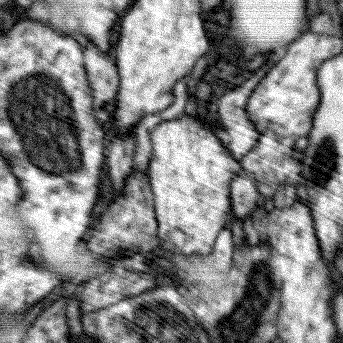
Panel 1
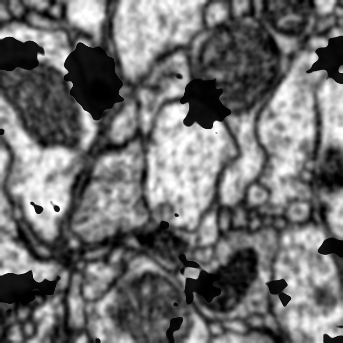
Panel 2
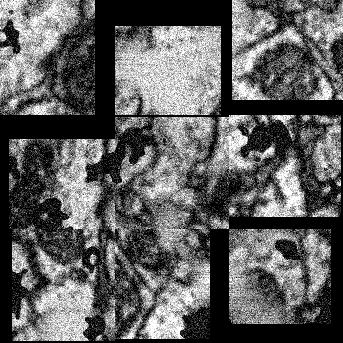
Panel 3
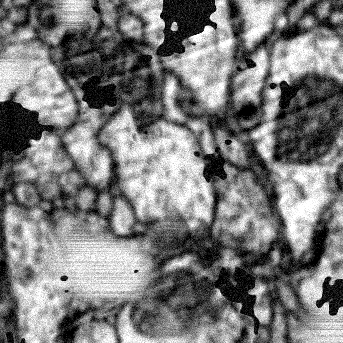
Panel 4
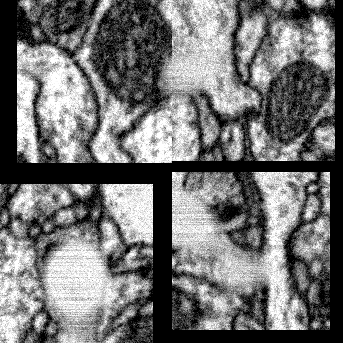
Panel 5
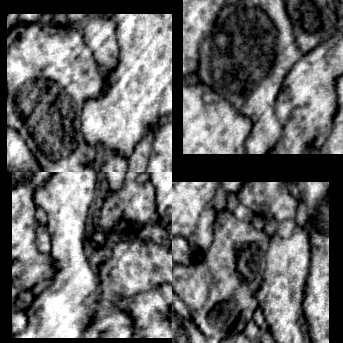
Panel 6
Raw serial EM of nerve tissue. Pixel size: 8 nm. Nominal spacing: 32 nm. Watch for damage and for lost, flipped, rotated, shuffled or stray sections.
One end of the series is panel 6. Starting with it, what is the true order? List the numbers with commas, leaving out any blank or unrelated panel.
6, 5, 3, 1, 4, 2

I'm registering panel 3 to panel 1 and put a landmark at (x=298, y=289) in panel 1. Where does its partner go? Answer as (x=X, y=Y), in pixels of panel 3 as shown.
(x=82, y=208)

